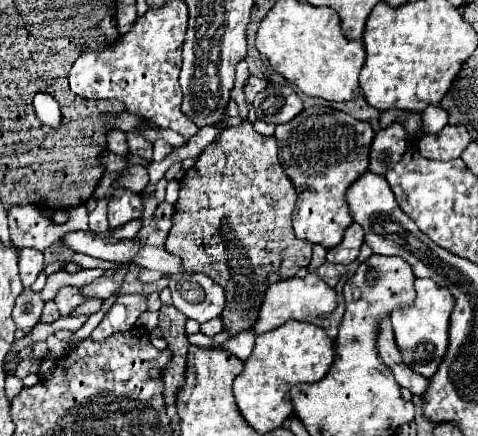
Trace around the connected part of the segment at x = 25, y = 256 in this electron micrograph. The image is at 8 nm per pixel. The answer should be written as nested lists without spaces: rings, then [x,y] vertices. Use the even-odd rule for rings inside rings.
[[[19,249],[19,273],[25,287],[31,287],[31,283],[37,279],[37,275],[43,271],[43,253],[37,249]]]

